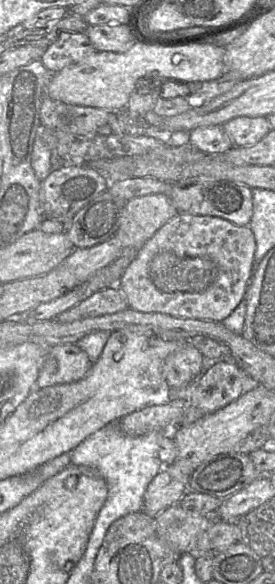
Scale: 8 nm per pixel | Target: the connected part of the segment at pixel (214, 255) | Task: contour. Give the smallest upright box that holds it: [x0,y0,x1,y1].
[119,213,256,322]

